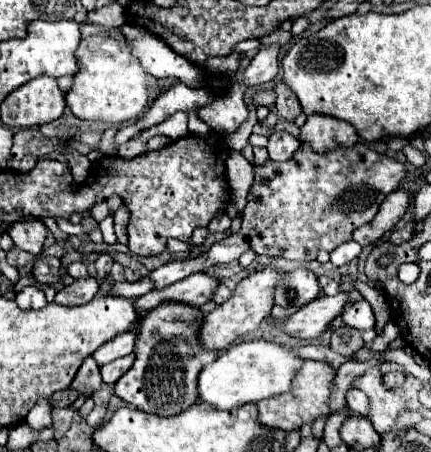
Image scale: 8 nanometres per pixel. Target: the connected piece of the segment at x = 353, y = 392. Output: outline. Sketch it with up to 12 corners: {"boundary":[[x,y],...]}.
{"boundary":[[358,388],[346,392],[348,408],[354,414],[368,416],[370,400]]}

